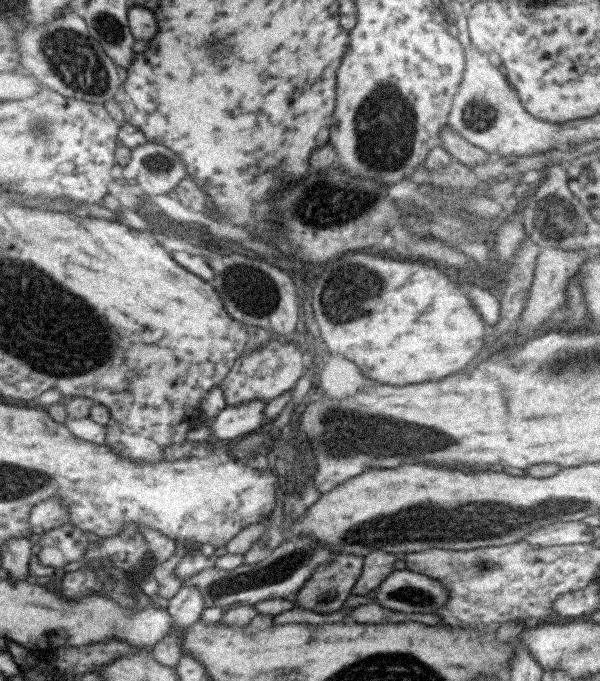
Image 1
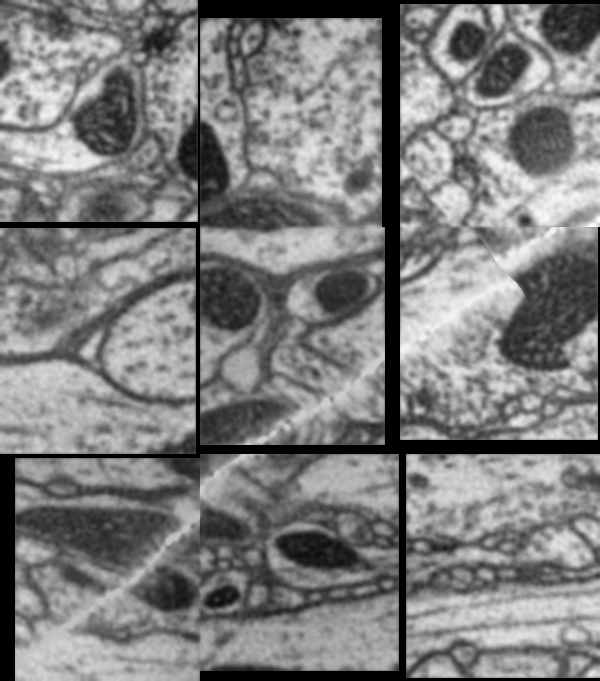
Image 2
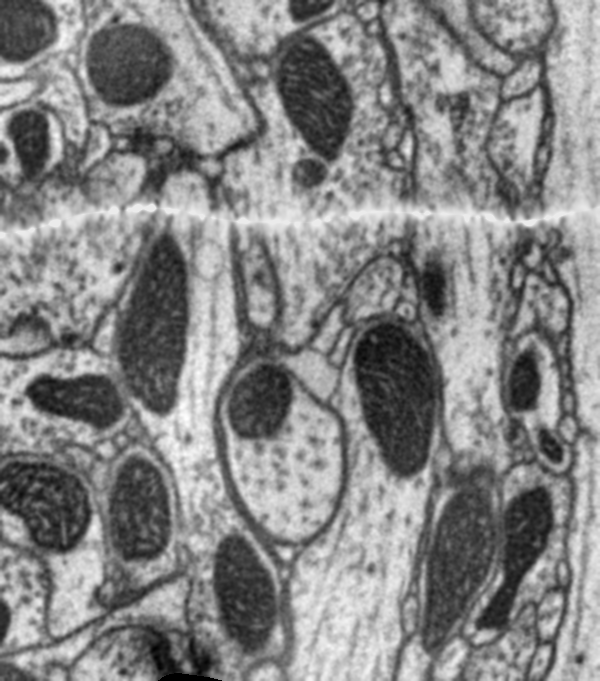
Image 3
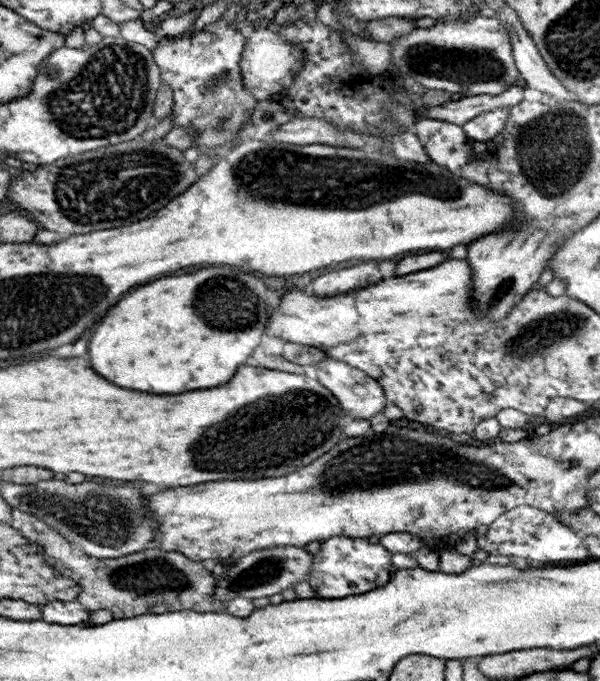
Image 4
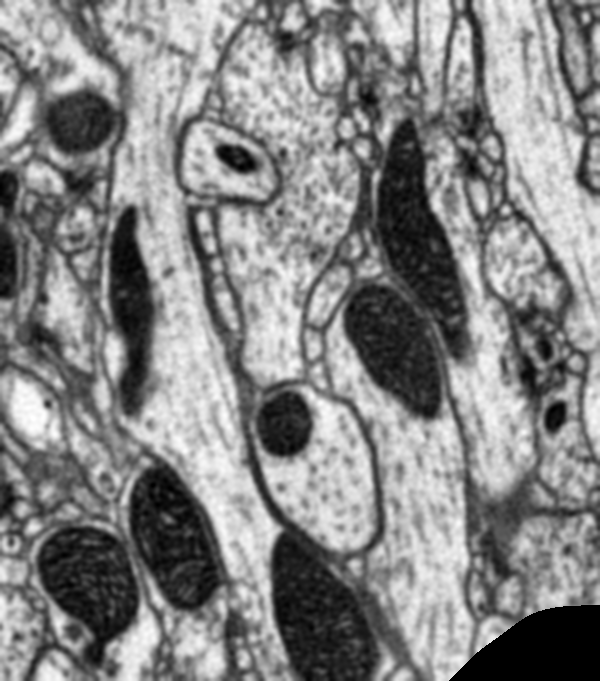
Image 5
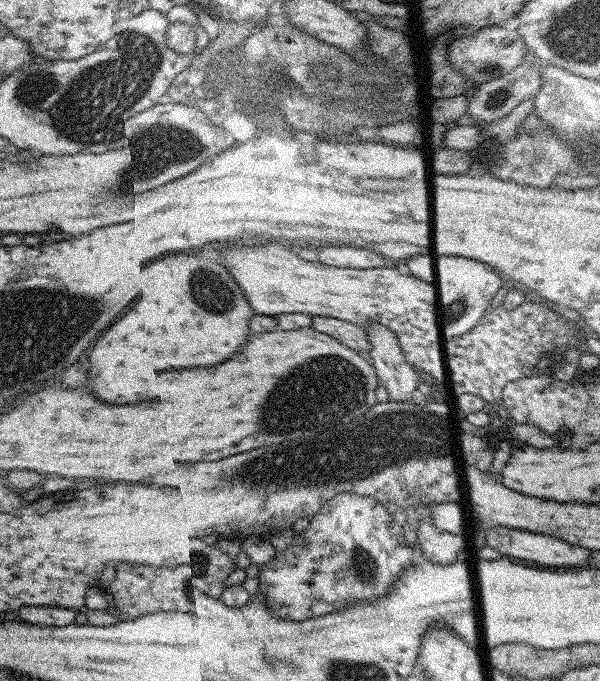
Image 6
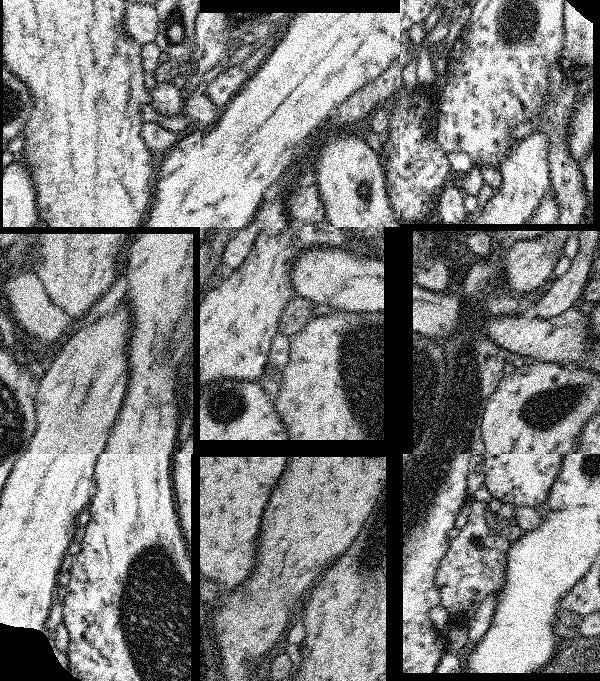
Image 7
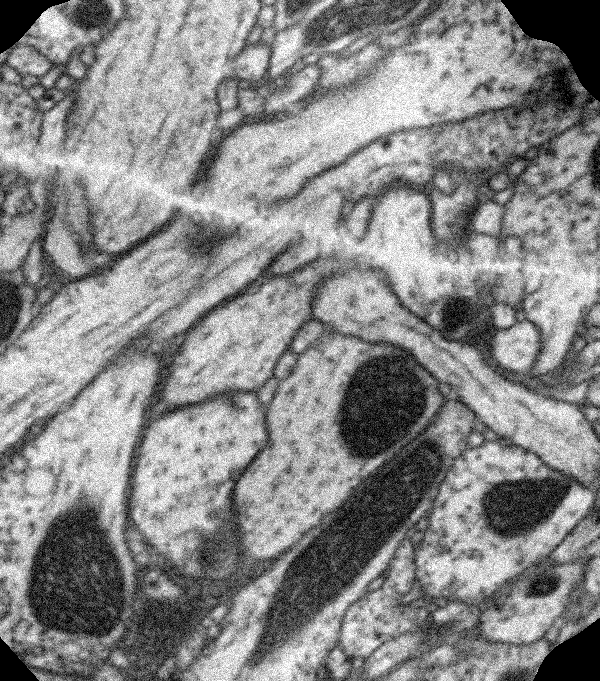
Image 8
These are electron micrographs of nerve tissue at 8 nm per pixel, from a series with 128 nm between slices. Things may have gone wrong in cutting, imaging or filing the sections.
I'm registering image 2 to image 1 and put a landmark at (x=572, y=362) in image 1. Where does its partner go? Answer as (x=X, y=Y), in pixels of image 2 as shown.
(x=24, y=377)

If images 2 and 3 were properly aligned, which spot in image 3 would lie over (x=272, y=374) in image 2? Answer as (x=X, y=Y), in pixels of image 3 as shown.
(x=335, y=356)

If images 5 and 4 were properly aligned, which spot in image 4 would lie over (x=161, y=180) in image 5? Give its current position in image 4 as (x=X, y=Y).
(x=480, y=229)

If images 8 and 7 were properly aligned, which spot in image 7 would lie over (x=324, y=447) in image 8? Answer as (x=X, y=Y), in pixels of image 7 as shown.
(x=349, y=428)

